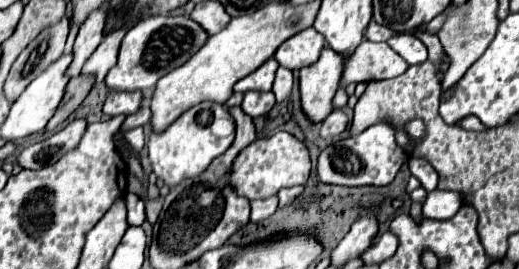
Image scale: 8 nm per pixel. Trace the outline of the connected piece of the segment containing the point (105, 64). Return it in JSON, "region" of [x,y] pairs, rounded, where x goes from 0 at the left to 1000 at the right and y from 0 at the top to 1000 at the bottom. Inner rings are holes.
{"region":[[[252,78],[252,93],[245,100],[233,100],[233,108],[218,108],[214,123],[206,123],[206,138],[198,145],[198,160],[183,182],[183,197],[168,219],[168,234],[160,242],[160,279],[183,279],[187,301],[198,301],[206,264],[222,242],[225,227],[225,197],[229,197],[229,167],[233,167],[233,145],[241,138],[245,108],[256,100],[260,78]]]}

